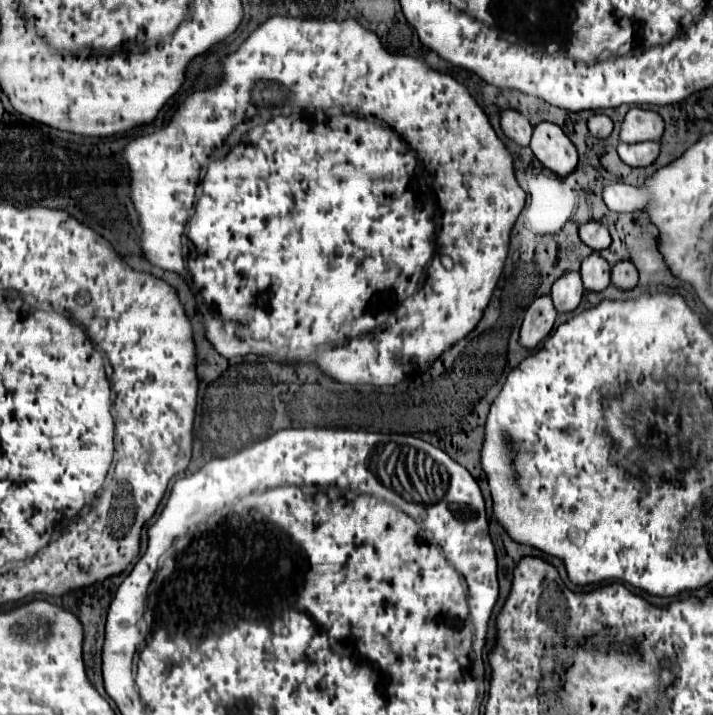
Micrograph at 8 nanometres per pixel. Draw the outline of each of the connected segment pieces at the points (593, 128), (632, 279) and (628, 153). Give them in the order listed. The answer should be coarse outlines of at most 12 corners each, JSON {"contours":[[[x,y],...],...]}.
{"contours":[[[592,115],[588,129],[594,137],[606,139],[614,123],[608,115]],[[622,259],[612,265],[612,283],[632,289],[638,271],[632,261]],[[618,143],[620,159],[646,167],[658,157],[658,143]]]}

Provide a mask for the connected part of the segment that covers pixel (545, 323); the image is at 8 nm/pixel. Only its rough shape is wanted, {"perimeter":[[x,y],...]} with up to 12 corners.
{"perimeter":[[550,295],[534,299],[524,315],[520,343],[536,347],[552,331],[556,307]]}

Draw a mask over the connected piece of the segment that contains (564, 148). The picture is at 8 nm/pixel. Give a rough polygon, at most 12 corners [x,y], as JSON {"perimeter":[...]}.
{"perimeter":[[556,123],[534,127],[530,149],[560,177],[578,163],[574,143]]}

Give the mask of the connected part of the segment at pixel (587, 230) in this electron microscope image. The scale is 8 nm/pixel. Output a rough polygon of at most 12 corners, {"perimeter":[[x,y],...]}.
{"perimeter":[[596,219],[580,225],[580,239],[596,251],[610,247],[608,229]]}

